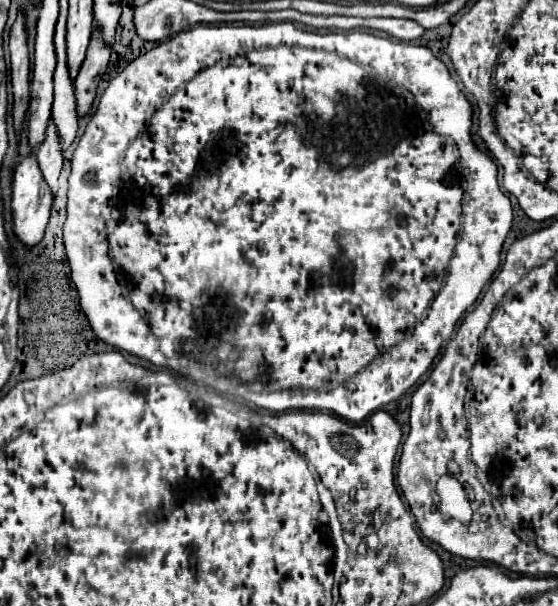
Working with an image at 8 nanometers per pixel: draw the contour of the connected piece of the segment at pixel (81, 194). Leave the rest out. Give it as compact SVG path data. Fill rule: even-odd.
M268 22L262 26L250 26L250 24L202 26L200 24L192 30L180 32L176 38L170 38L154 46L146 54L138 56L136 60L132 60L118 76L110 80L108 88L104 90L98 102L96 112L90 116L90 122L86 124L86 130L80 138L80 142L84 144L78 142L74 150L72 172L68 178L70 188L68 188L68 218L64 222L64 246L68 252L72 280L80 294L80 308L86 312L96 336L106 344L114 346L116 350L136 354L156 366L172 366L176 372L186 374L192 380L198 380L220 394L240 396L246 402L252 402L258 408L264 408L270 412L320 410L320 412L334 412L336 416L346 418L350 422L362 422L374 410L378 410L380 406L386 406L388 402L398 400L416 384L416 380L430 368L440 348L446 346L446 342L450 340L454 326L464 314L464 310L478 300L484 284L492 278L492 274L500 266L502 242L512 226L512 206L508 196L504 196L504 192L500 190L498 166L494 164L488 152L482 152L472 142L472 112L474 112L472 104L468 102L466 94L460 90L458 82L450 76L446 64L440 58L436 58L430 48L424 48L424 46L414 46L408 42L400 42L400 40L377 36L362 30L320 34L320 32L298 28L292 22ZM296 114L304 114L308 124L312 126L322 124L322 128L304 130L304 122L300 126L300 120L296 118ZM328 126L332 126L332 130L338 130L334 138L328 136ZM440 134L450 136L454 142ZM422 182L428 184L430 190L420 186ZM117 191L120 200L114 206L110 234L108 234L106 230L106 216L110 214L108 202Z

